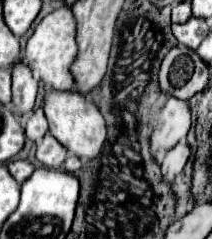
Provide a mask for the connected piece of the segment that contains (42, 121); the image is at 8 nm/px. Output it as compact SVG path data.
M39 107L39 109L35 109L35 113L31 115L31 119L27 121L25 135L27 135L27 139L31 139L31 141L37 143L39 139L43 139L45 133L47 133L47 119L45 119L43 109Z

